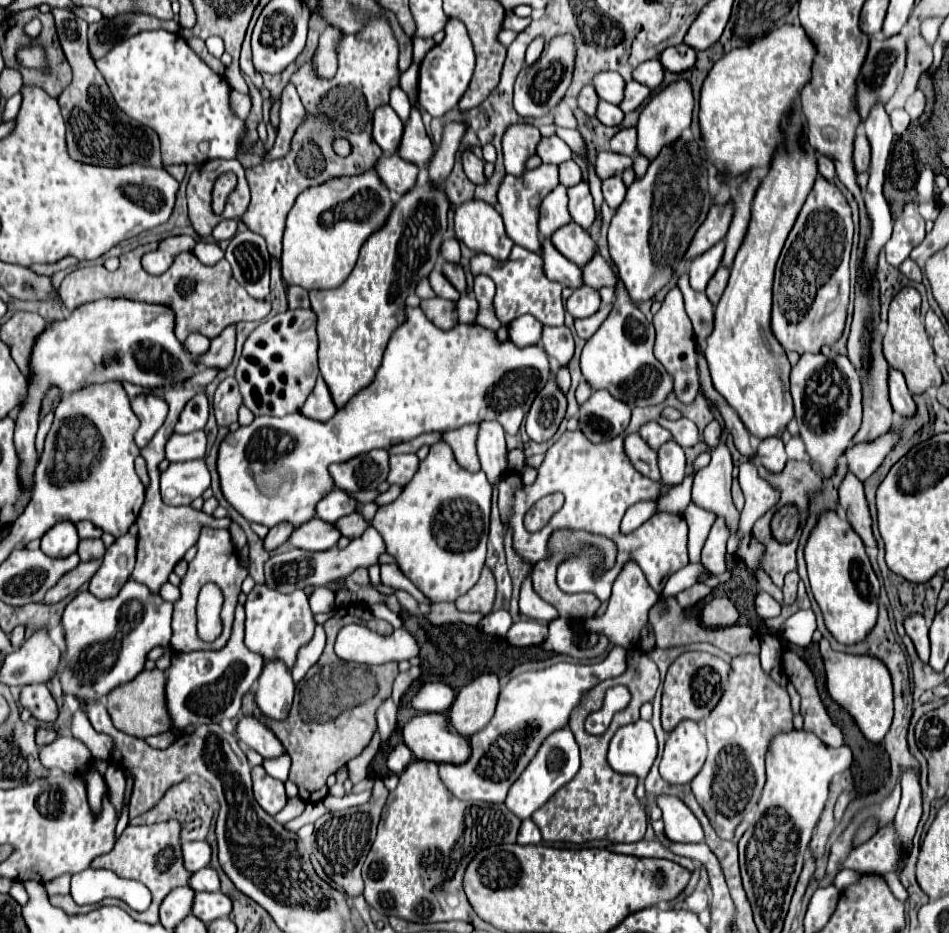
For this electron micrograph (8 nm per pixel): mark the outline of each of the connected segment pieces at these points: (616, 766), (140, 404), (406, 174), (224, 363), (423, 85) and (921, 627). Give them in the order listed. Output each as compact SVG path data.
M636 721L618 729L610 741L608 763L618 773L630 773L643 781L658 753L658 741L648 721Z
M152 393L136 395L130 401L130 405L132 405L132 411L136 413L136 417L140 419L140 429L136 431L134 441L142 449L152 441L156 431L162 427L164 419L168 415L168 405L160 395L152 395Z
M400 155L382 157L376 165L376 173L394 197L402 197L404 193L408 193L418 179L418 167L410 161L404 161Z
M230 325L216 339L212 339L210 351L204 353L198 359L198 363L206 365L206 367L226 369L234 357L234 345L236 345L236 325Z
M450 19L444 31L446 31L444 41L434 45L420 63L418 99L422 109L428 111L432 117L444 117L450 109L458 105L474 73L474 49L472 49L472 41L468 41L468 31L464 29L464 23L458 19Z
M910 613L906 619L904 619L904 629L906 633L912 637L914 645L916 645L916 651L918 651L918 657L928 663L928 655L930 655L930 641L928 641L928 625L926 625L926 619L924 615L920 613Z

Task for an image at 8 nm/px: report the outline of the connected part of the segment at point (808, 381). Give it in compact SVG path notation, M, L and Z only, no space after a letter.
M804 353L790 373L790 393L800 425L806 451L814 463L820 465L822 477L830 477L836 461L850 445L854 433L862 423L862 387L860 375L846 355L826 359L822 353Z

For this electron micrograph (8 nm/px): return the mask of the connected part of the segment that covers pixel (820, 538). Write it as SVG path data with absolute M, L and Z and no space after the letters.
M824 511L806 541L804 557L810 589L822 609L828 631L844 645L862 641L878 617L880 583L866 557L860 535L836 511Z

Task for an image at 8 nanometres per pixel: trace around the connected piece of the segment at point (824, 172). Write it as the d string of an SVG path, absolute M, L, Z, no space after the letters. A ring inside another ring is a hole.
M824 155L818 157L818 171L820 171L820 175L826 177L828 181L832 181L834 175L836 175L836 169L834 169L834 165L832 165L832 159L830 159L830 157L824 157Z

